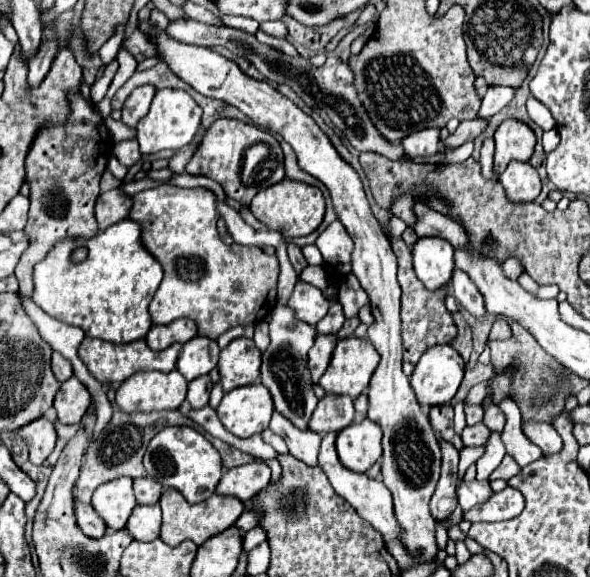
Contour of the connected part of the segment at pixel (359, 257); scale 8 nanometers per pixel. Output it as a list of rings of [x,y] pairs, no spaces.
[[[151,21],[139,23],[139,29],[145,31],[159,47],[159,55],[171,67],[171,71],[189,83],[195,91],[205,97],[213,97],[237,107],[245,113],[255,125],[271,129],[279,133],[297,153],[299,167],[317,177],[331,193],[333,207],[337,211],[339,221],[345,225],[351,235],[355,249],[351,253],[353,273],[359,279],[361,287],[367,291],[375,325],[369,327],[367,337],[381,355],[381,361],[371,377],[369,385],[369,413],[367,417],[375,421],[383,429],[383,457],[381,457],[381,475],[385,487],[393,493],[395,517],[403,527],[403,543],[411,551],[421,549],[425,559],[437,555],[435,543],[435,519],[429,513],[429,499],[435,491],[435,483],[439,481],[441,453],[437,435],[429,423],[429,417],[421,411],[415,391],[409,385],[409,377],[401,371],[403,355],[401,355],[401,319],[399,319],[399,297],[401,287],[397,281],[397,257],[391,249],[389,239],[385,237],[379,221],[371,213],[371,207],[365,197],[363,183],[357,171],[337,153],[331,139],[319,129],[311,115],[303,113],[293,101],[289,101],[281,91],[273,89],[267,81],[257,81],[245,75],[235,61],[215,53],[213,49],[187,45],[171,39],[165,31],[157,31]]]

